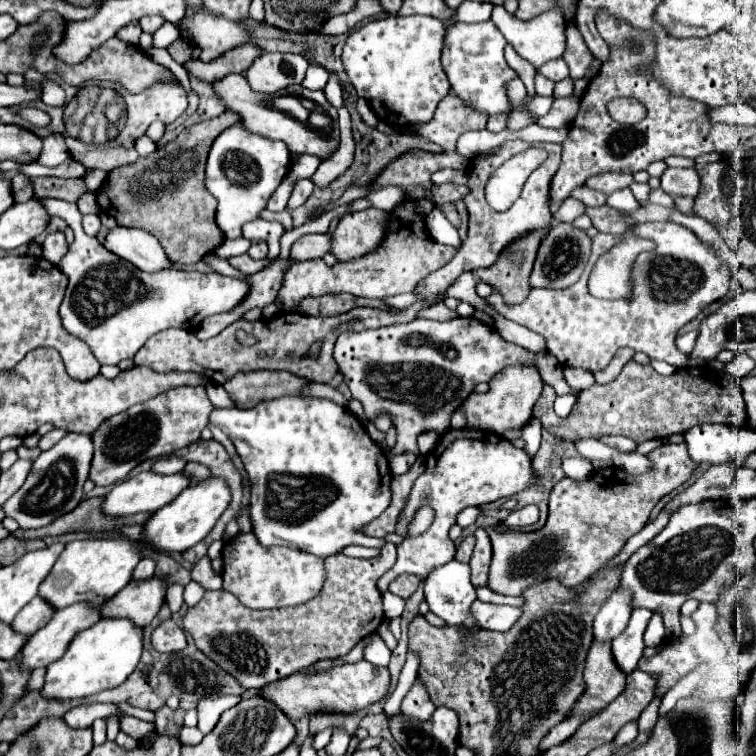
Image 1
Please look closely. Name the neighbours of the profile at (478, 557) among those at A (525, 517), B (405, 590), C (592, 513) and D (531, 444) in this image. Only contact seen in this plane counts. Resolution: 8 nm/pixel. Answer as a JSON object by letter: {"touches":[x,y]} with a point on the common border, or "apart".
{"A":"apart","B":"apart","C":{"touches":[492,555]},"D":"apart"}

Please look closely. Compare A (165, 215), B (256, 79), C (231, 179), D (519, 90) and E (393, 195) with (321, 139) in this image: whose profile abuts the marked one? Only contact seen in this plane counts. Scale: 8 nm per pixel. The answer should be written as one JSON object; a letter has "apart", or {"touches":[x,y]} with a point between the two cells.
{"A":{"touches":[235,112]},"B":{"touches":[251,87]},"C":{"touches":[266,138]},"D":"apart","E":"apart"}

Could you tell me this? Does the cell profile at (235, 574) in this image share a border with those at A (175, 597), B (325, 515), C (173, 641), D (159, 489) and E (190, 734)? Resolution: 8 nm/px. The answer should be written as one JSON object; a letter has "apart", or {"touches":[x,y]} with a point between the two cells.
{"A":"apart","B":{"touches":[285,546]},"C":"apart","D":"apart","E":"apart"}

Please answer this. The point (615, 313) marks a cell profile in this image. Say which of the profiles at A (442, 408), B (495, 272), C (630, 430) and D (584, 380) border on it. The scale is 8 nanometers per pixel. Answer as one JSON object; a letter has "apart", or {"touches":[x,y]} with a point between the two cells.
{"A":{"touches":[555,358]},"B":{"touches":[513,303]},"C":{"touches":[683,367]},"D":{"touches":[579,367]}}

